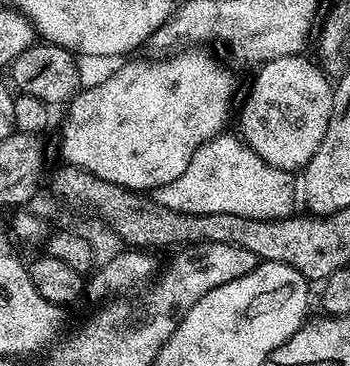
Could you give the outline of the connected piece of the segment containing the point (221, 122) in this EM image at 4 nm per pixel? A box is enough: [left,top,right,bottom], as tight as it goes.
[62,54,234,193]

